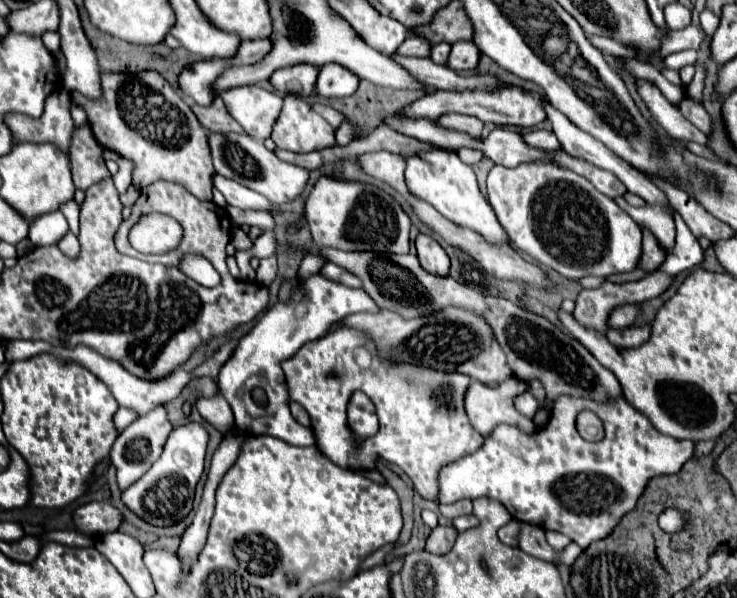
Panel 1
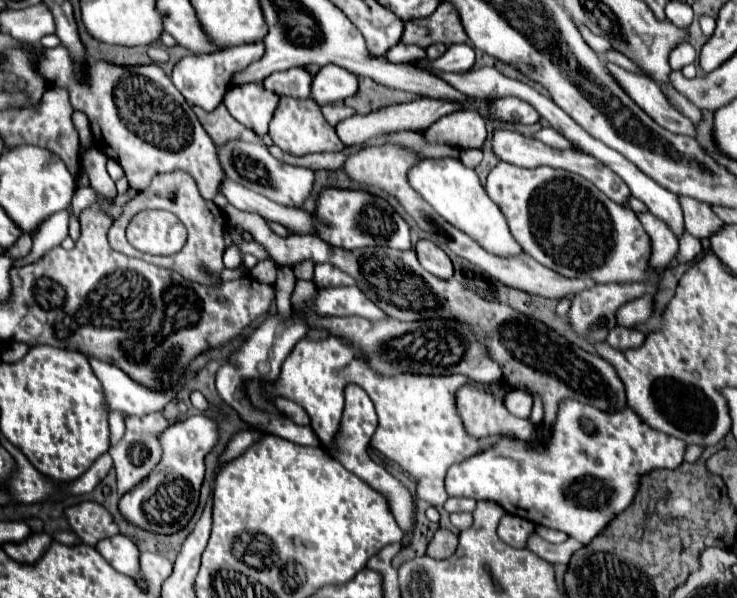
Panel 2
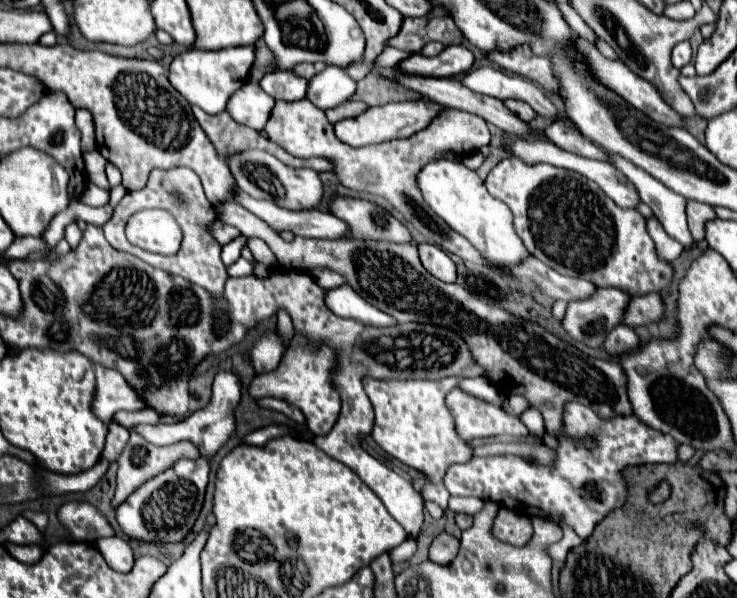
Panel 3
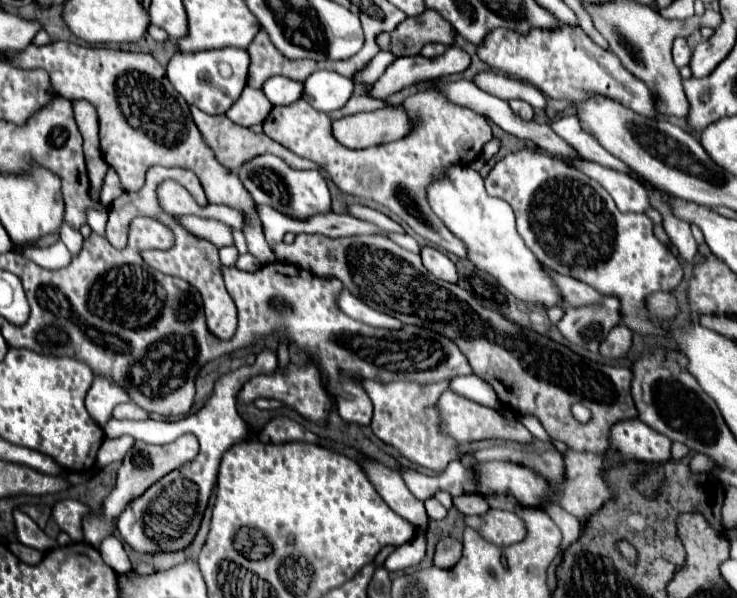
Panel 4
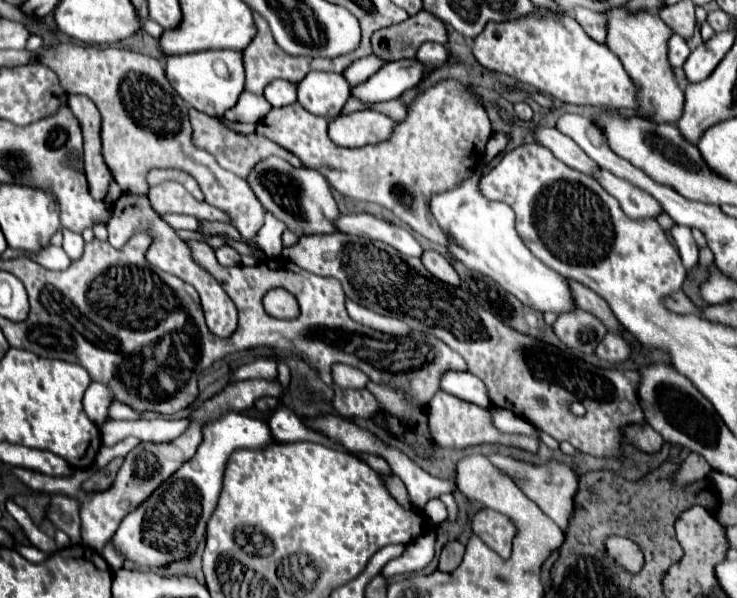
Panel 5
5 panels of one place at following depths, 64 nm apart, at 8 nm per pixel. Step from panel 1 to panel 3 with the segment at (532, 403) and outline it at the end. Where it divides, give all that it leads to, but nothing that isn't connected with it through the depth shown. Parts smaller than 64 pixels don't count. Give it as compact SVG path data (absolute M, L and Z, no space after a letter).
M508 396L508 398L504 400L502 408L504 408L506 412L510 412L510 414L520 416L524 410L528 410L528 402L526 402L526 398L522 398L522 396Z

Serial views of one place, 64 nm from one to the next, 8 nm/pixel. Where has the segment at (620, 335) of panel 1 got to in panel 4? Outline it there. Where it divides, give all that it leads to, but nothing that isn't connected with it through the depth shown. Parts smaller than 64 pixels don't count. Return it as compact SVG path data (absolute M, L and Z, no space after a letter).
M618 324L606 336L604 344L600 346L600 354L606 358L622 358L630 346L632 346L632 330L624 324Z

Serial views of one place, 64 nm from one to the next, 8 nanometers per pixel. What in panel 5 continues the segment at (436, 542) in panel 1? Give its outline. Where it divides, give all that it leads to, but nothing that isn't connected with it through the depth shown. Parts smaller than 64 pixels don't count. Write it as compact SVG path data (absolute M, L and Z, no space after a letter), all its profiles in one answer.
M458 540L448 542L442 552L440 552L440 560L438 560L438 570L440 572L452 572L460 566L460 560L464 556L464 544L460 544Z

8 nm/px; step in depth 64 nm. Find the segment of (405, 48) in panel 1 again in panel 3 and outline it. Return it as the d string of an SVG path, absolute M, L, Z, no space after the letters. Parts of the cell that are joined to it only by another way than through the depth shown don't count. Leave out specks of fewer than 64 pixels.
M386 46L384 52L376 58L376 64L388 64L388 68L400 64L402 60L406 60L408 56L412 56L412 52L406 52L406 50L400 50L400 48L392 48L392 46Z

